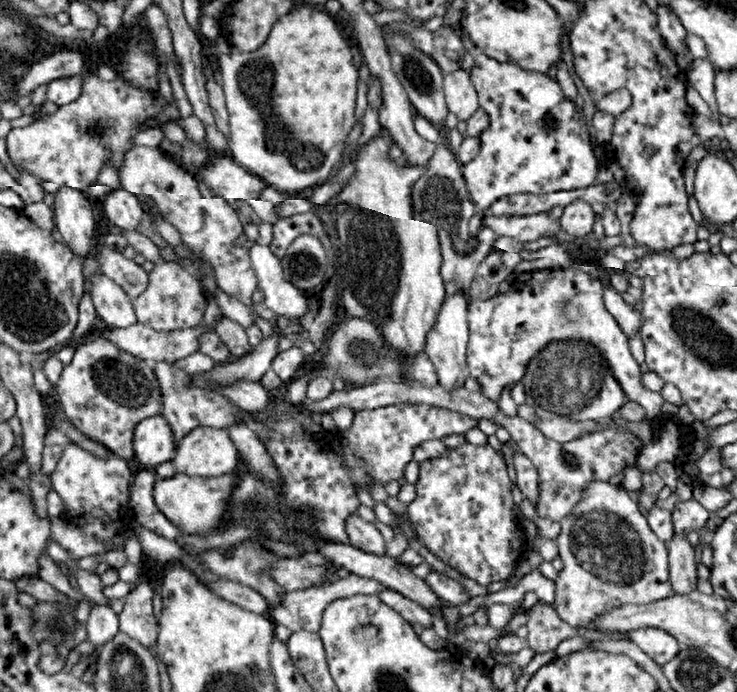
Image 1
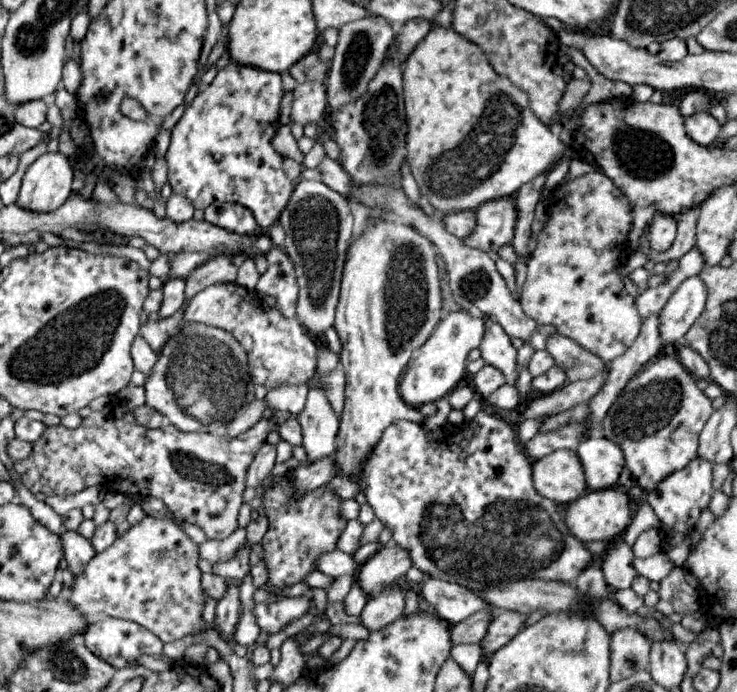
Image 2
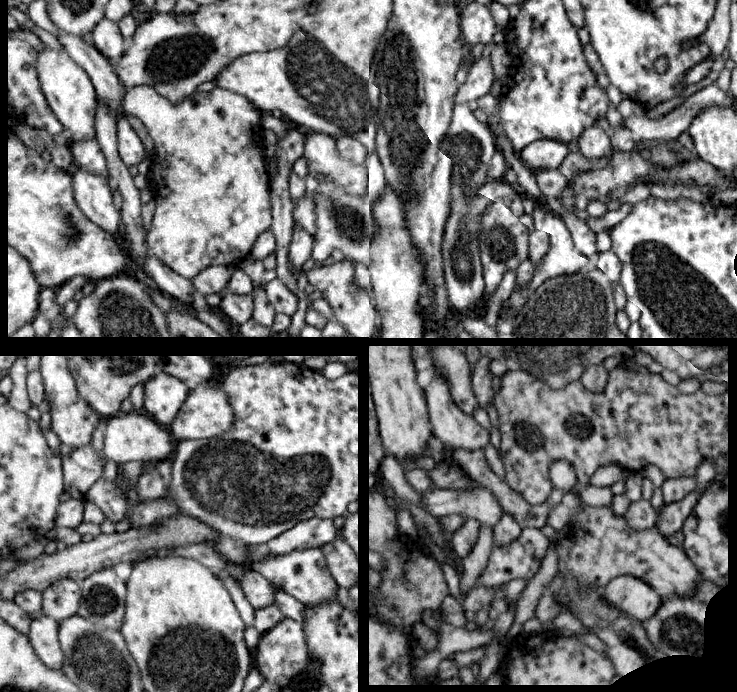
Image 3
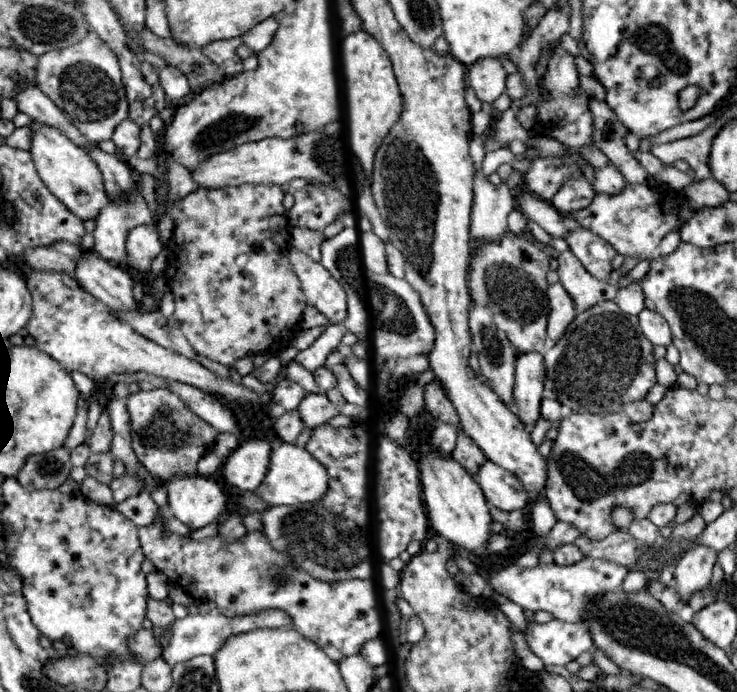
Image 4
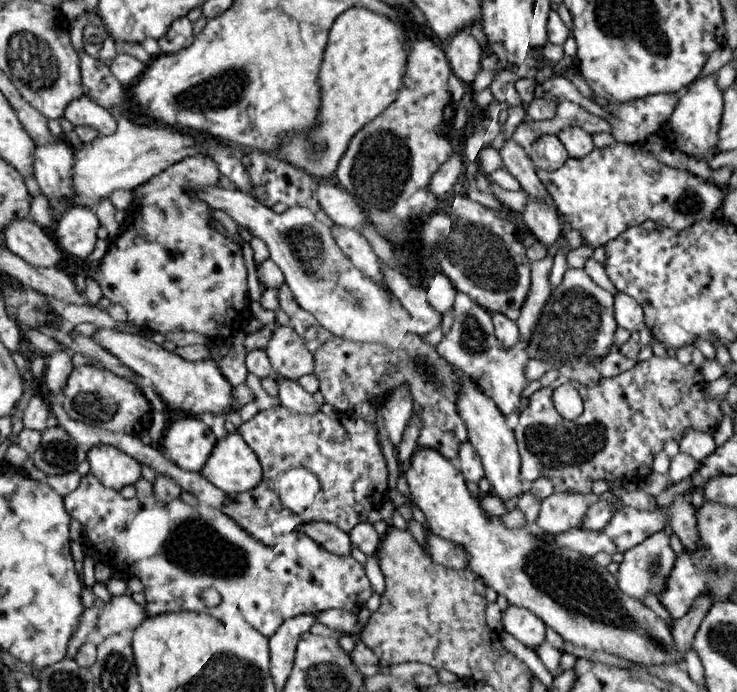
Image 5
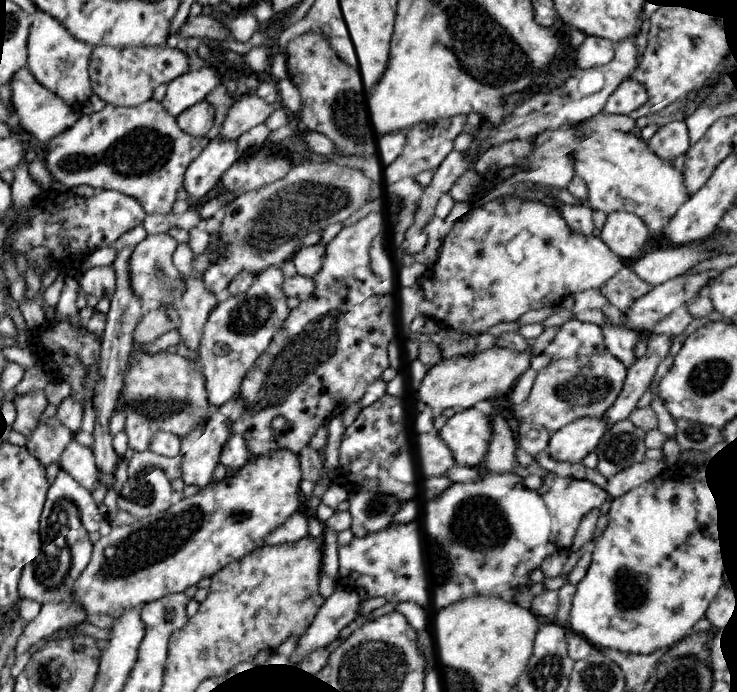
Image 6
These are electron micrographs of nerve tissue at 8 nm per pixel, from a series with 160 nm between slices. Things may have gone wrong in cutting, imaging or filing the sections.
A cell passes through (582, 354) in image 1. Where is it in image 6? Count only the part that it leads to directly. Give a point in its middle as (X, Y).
(154, 277)

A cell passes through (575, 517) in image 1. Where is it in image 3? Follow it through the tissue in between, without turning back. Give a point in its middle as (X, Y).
(596, 547)

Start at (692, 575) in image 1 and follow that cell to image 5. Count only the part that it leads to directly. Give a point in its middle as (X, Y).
(729, 491)

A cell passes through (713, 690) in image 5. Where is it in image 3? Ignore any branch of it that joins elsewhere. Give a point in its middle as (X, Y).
(693, 636)

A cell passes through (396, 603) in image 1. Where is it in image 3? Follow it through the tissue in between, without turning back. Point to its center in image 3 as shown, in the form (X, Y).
(343, 562)

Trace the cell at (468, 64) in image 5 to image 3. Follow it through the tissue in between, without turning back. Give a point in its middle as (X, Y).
(478, 24)

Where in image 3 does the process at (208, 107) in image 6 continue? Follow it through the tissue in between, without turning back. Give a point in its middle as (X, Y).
(546, 153)

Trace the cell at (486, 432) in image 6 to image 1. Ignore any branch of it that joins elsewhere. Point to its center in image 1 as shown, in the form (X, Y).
(156, 445)

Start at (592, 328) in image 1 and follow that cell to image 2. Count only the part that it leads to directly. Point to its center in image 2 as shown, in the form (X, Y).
(277, 352)

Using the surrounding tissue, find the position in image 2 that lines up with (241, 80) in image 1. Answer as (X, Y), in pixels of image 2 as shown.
(519, 105)

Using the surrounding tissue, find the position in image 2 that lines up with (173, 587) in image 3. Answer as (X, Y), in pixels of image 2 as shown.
(560, 649)

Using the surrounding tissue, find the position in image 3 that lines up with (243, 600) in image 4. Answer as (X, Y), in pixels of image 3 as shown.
(156, 531)

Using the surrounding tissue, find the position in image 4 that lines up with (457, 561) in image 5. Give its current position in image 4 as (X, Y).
(494, 593)

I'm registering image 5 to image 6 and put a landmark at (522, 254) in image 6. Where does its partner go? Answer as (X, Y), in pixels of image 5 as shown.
(171, 268)

